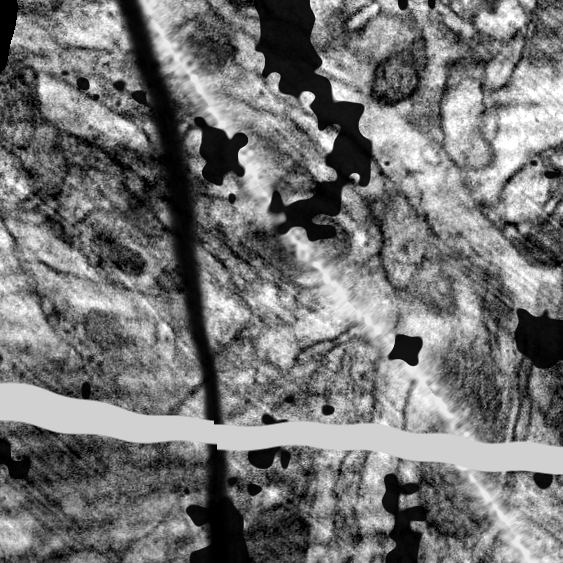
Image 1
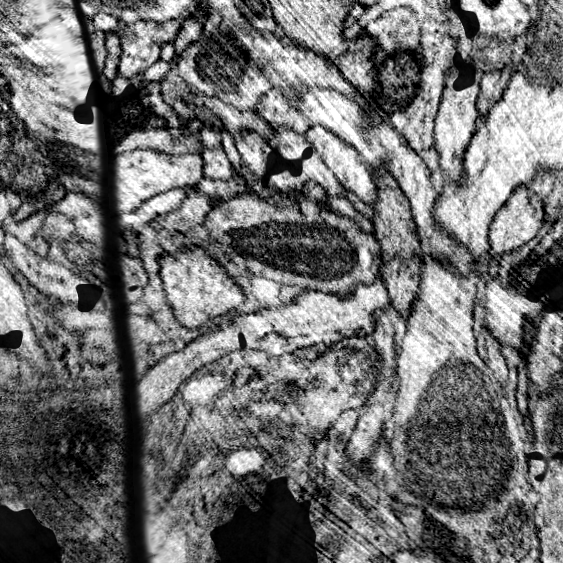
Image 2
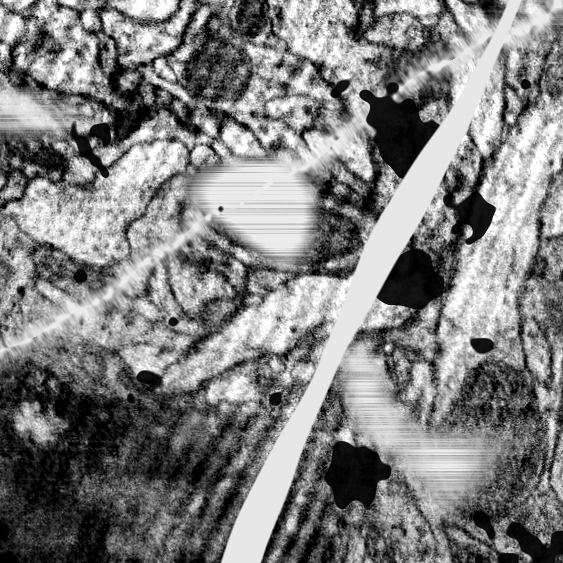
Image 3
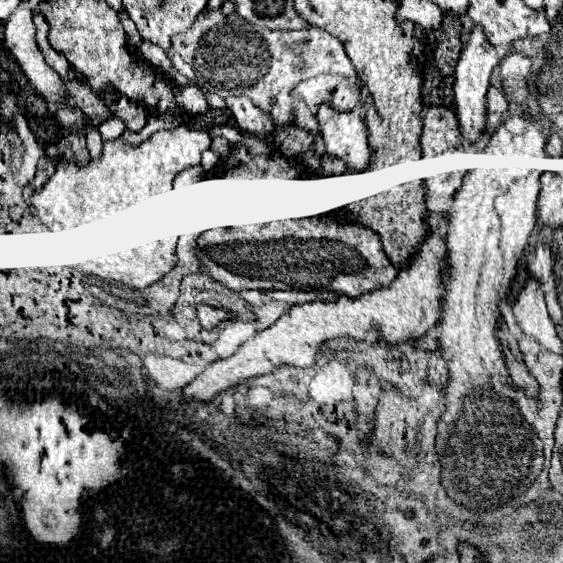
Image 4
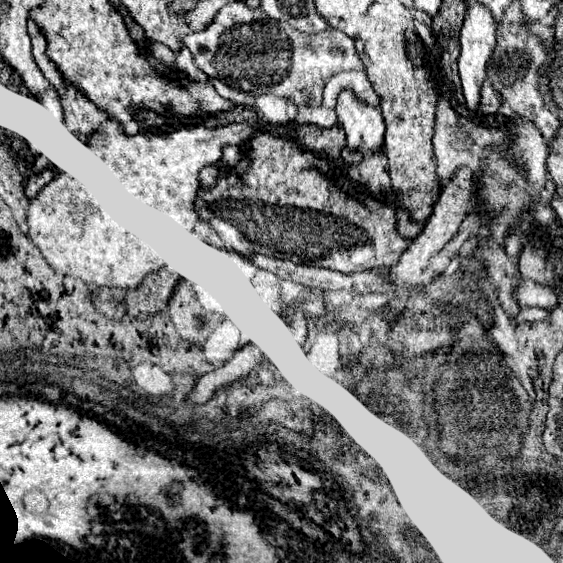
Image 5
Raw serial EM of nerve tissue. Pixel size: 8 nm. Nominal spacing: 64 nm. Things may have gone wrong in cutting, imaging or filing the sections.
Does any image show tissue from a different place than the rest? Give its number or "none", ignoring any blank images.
none

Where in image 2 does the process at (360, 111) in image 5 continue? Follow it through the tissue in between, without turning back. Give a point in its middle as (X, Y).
(345, 161)

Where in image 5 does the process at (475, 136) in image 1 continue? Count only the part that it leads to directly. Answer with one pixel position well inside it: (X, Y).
(478, 37)

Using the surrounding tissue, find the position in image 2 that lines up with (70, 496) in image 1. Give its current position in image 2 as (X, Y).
(64, 486)

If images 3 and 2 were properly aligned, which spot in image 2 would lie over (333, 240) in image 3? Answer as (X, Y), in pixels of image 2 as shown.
(332, 254)

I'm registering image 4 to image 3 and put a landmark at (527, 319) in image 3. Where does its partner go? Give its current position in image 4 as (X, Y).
(516, 356)

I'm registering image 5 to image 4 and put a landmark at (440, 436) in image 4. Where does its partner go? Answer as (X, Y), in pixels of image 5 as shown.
(430, 406)

